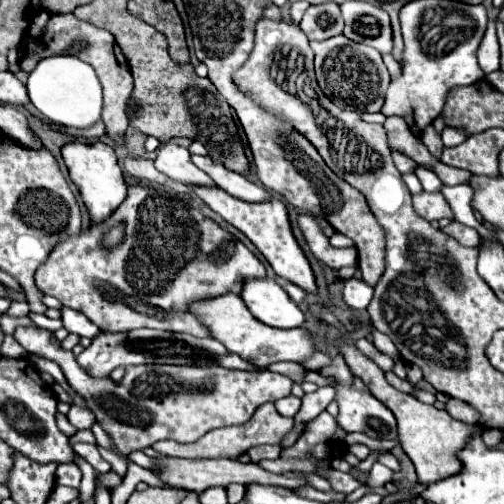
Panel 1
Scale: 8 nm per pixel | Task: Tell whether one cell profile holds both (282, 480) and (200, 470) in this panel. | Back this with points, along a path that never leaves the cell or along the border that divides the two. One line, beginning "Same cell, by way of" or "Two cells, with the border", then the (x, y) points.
Same cell, by way of (241, 472)

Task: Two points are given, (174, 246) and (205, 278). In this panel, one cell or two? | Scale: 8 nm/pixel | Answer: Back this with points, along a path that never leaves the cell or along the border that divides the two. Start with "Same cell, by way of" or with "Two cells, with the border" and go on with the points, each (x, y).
Same cell, by way of (198, 253)

